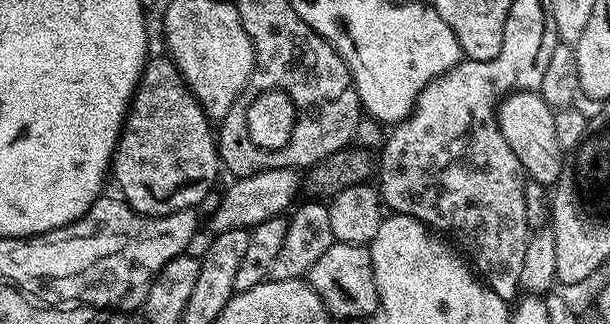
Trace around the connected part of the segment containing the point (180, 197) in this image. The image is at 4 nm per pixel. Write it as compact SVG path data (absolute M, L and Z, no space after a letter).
M170 56L162 57L148 57L143 65L143 75L139 77L139 86L131 97L131 107L127 110L123 130L119 133L110 168L123 201L139 214L148 214L150 218L198 207L205 194L216 189L214 178L221 174L217 134L212 119L208 118L185 84L174 60Z

